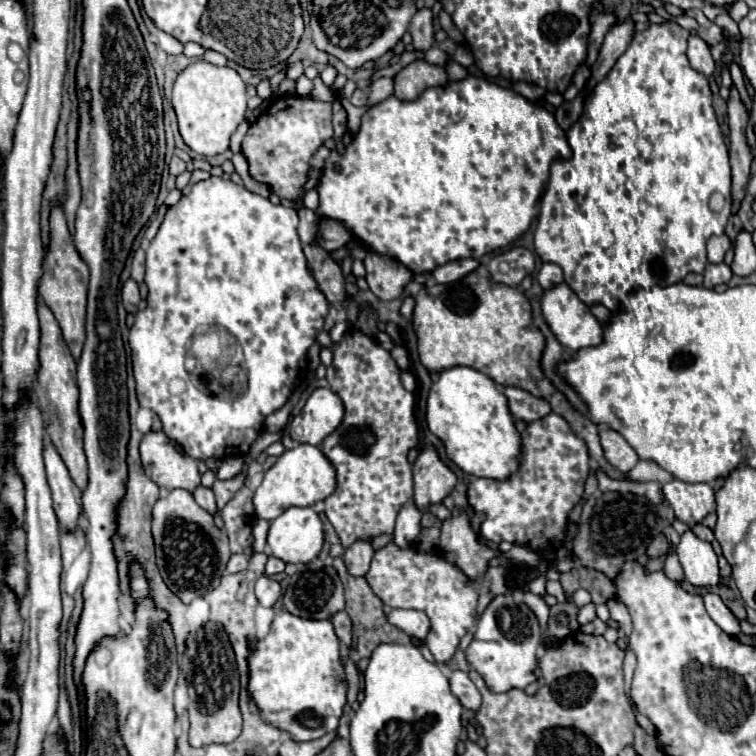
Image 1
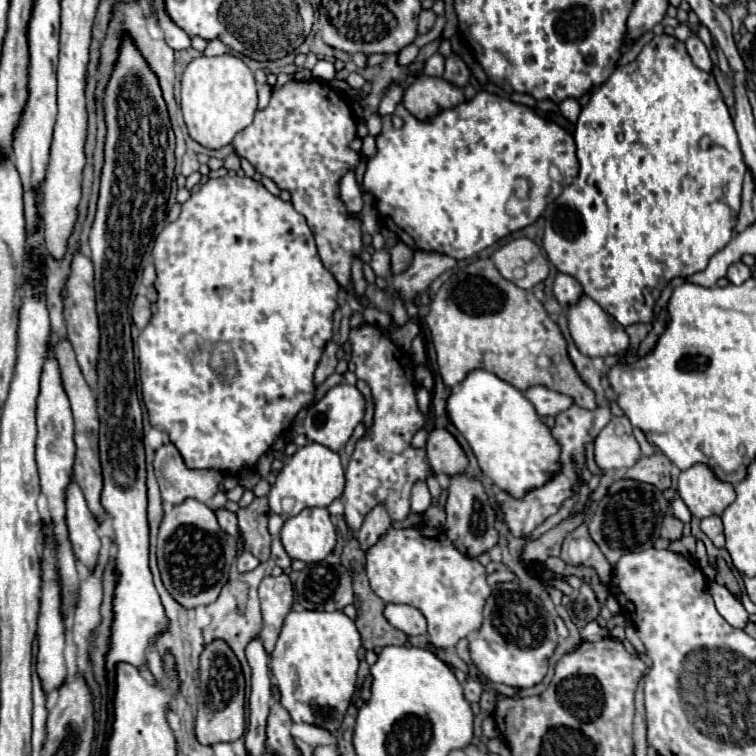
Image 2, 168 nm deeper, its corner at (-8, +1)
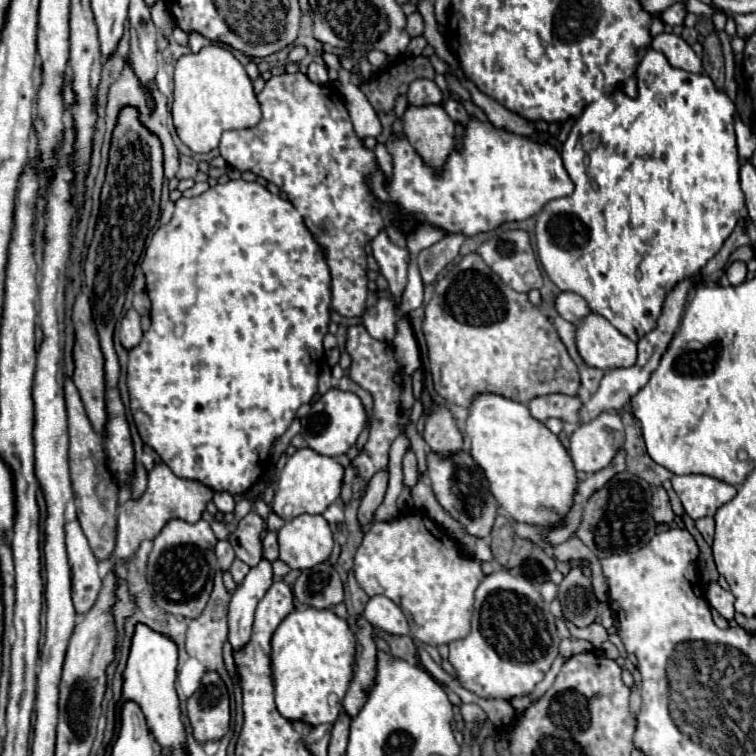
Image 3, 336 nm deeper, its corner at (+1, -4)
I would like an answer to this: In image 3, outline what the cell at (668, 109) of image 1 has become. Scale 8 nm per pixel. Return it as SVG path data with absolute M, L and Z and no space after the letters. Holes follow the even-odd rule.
M652 48L646 52L642 62L638 64L636 78L638 78L636 98L628 98L622 92L616 92L614 96L608 96L604 104L586 106L586 110L576 120L576 124L572 126L568 134L568 140L562 146L564 168L570 174L576 188L572 196L550 200L542 208L542 212L536 216L538 256L550 280L562 292L574 292L586 298L594 314L604 316L614 328L618 328L624 336L628 336L634 342L638 342L642 334L648 334L650 330L654 330L658 314L662 314L662 298L670 292L670 286L676 286L682 278L690 278L690 274L696 274L698 270L702 270L706 262L714 258L714 254L722 248L724 240L732 234L738 220L742 218L742 210L746 212L744 192L740 188L740 158L736 150L736 132L734 132L734 114L736 114L734 102L724 92L718 92L714 82L708 76L674 70L662 52L656 52Z

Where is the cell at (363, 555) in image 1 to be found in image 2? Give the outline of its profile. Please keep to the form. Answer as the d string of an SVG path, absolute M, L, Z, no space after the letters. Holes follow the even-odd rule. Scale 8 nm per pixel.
M377 505L377 507L365 517L365 523L363 523L361 529L357 531L357 541L359 541L361 549L363 549L363 551L371 549L371 545L375 545L375 541L379 541L379 537L383 537L389 527L391 527L391 519L389 519L385 507L383 507L383 505Z

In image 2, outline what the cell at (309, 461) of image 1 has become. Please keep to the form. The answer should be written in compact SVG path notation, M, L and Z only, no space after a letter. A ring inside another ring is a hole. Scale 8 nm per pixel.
M307 443L283 465L269 491L269 507L284 517L292 517L305 508L327 507L331 501L341 497L345 487L345 471L335 451L319 443Z

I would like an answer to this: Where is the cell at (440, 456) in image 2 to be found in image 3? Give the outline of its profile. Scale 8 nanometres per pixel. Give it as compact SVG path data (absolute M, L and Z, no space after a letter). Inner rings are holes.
M438 406L428 416L422 436L428 442L428 446L442 456L450 456L450 454L462 450L462 446L464 446L464 436L458 428L458 422L446 406Z

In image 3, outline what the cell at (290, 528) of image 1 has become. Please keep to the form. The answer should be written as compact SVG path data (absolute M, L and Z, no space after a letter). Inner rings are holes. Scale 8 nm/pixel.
M302 514L278 530L280 560L292 570L314 568L328 560L334 540L324 516Z

